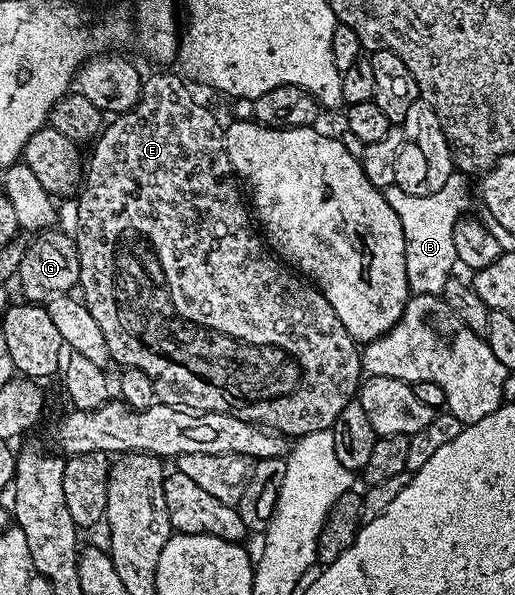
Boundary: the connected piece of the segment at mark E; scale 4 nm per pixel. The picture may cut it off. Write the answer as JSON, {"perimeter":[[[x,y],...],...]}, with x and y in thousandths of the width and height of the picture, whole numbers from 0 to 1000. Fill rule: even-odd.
{"perimeter":[[[305,118],[299,128],[283,126],[274,136],[274,163],[266,166],[262,180],[221,193],[196,217],[194,227],[179,244],[181,264],[175,269],[171,264],[169,281],[161,289],[161,308],[146,336],[150,341],[146,402],[157,455],[155,503],[165,506],[169,521],[177,521],[177,534],[192,541],[192,555],[200,555],[200,568],[208,568],[214,600],[221,607],[229,605],[235,615],[278,622],[278,629],[285,629],[285,635],[297,644],[297,664],[311,677],[334,686],[357,681],[361,687],[379,692],[445,692],[456,703],[472,703],[489,713],[503,713],[511,719],[520,719],[524,726],[536,726],[555,736],[583,736],[612,724],[645,721],[650,703],[658,703],[666,682],[680,679],[695,664],[705,644],[695,573],[687,571],[682,561],[674,561],[674,548],[658,541],[658,528],[643,521],[643,508],[635,508],[631,496],[606,476],[594,474],[583,462],[563,455],[518,415],[517,405],[503,395],[487,368],[464,297],[449,279],[449,266],[441,259],[437,244],[437,215],[414,197],[410,183],[396,182],[367,156],[365,145],[369,146],[350,126],[334,128],[328,118]],[[320,504],[336,509],[338,521],[355,536],[369,538],[390,551],[408,551],[429,565],[447,565],[452,571],[493,578],[499,585],[320,585]]]}

